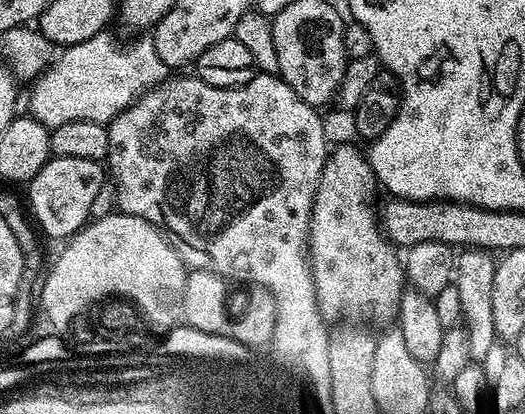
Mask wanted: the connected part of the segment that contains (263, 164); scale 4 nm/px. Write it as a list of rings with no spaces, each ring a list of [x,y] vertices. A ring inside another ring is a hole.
[[[177,74],[174,75],[177,76],[175,78],[173,76],[165,79],[157,87],[143,93],[107,124],[109,130],[107,172],[108,175],[109,172],[113,175],[111,187],[115,193],[116,207],[129,216],[138,216],[155,225],[165,235],[170,246],[177,251],[181,261],[190,269],[215,272],[222,278],[234,276],[237,280],[250,280],[257,288],[268,284],[269,288],[278,292],[282,301],[281,309],[287,322],[293,322],[295,318],[306,317],[309,320],[317,318],[319,314],[316,309],[317,295],[313,290],[313,276],[309,273],[307,263],[307,231],[317,182],[327,159],[325,128],[321,125],[322,113],[307,102],[303,102],[299,94],[295,94],[295,90],[291,90],[291,86],[287,86],[277,74],[255,74],[243,86],[234,88],[216,88],[198,80],[196,75],[181,75],[185,74]]]

